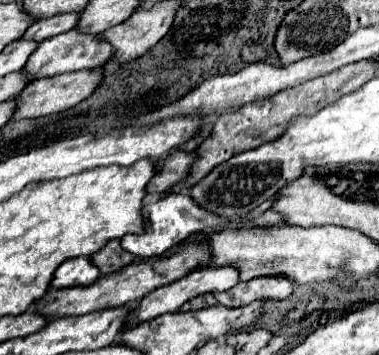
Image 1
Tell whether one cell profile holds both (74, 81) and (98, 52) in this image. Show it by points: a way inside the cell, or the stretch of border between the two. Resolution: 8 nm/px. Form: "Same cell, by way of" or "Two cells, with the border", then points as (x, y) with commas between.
Two cells, with the border (30, 80), (58, 76), (59, 74), (66, 74), (69, 72), (78, 72), (79, 70), (92, 70), (102, 68)

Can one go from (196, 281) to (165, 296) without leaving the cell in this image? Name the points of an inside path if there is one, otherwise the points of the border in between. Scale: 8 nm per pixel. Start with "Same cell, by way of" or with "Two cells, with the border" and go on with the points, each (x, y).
Same cell, by way of (181, 296)

